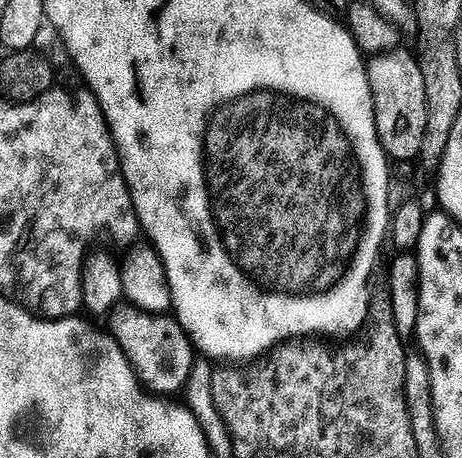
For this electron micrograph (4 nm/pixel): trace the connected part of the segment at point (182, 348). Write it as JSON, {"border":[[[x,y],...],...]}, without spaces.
{"border":[[[134,306],[123,307],[113,308],[107,320],[107,331],[128,358],[138,381],[150,393],[165,398],[172,397],[169,396],[172,392],[180,393],[188,384],[195,363],[195,345],[189,339],[188,332],[172,315],[153,315]]]}

